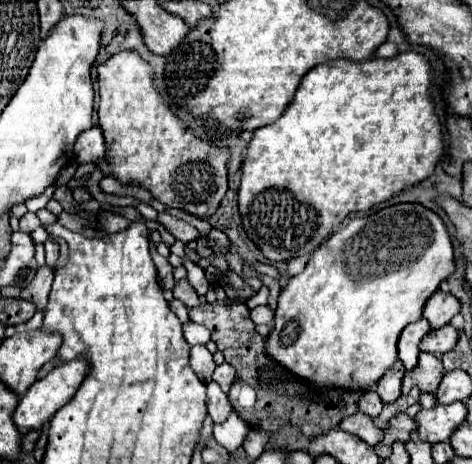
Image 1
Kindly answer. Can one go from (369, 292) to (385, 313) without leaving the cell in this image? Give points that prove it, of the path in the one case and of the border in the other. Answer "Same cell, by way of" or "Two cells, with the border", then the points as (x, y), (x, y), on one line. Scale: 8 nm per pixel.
Same cell, by way of (381, 301)

